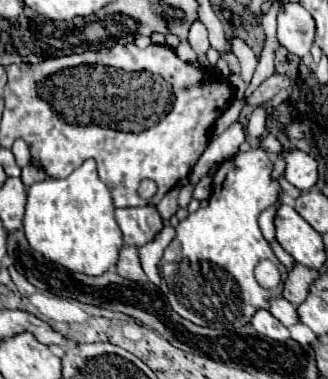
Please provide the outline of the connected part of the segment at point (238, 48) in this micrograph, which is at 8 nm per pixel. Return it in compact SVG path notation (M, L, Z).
M234 37L234 39L230 39L230 45L232 45L232 53L234 53L234 55L238 57L238 61L240 61L240 77L242 77L244 83L248 85L248 83L252 81L252 75L254 75L254 69L256 69L256 65L258 65L258 61L256 61L252 49L250 49L242 39Z

